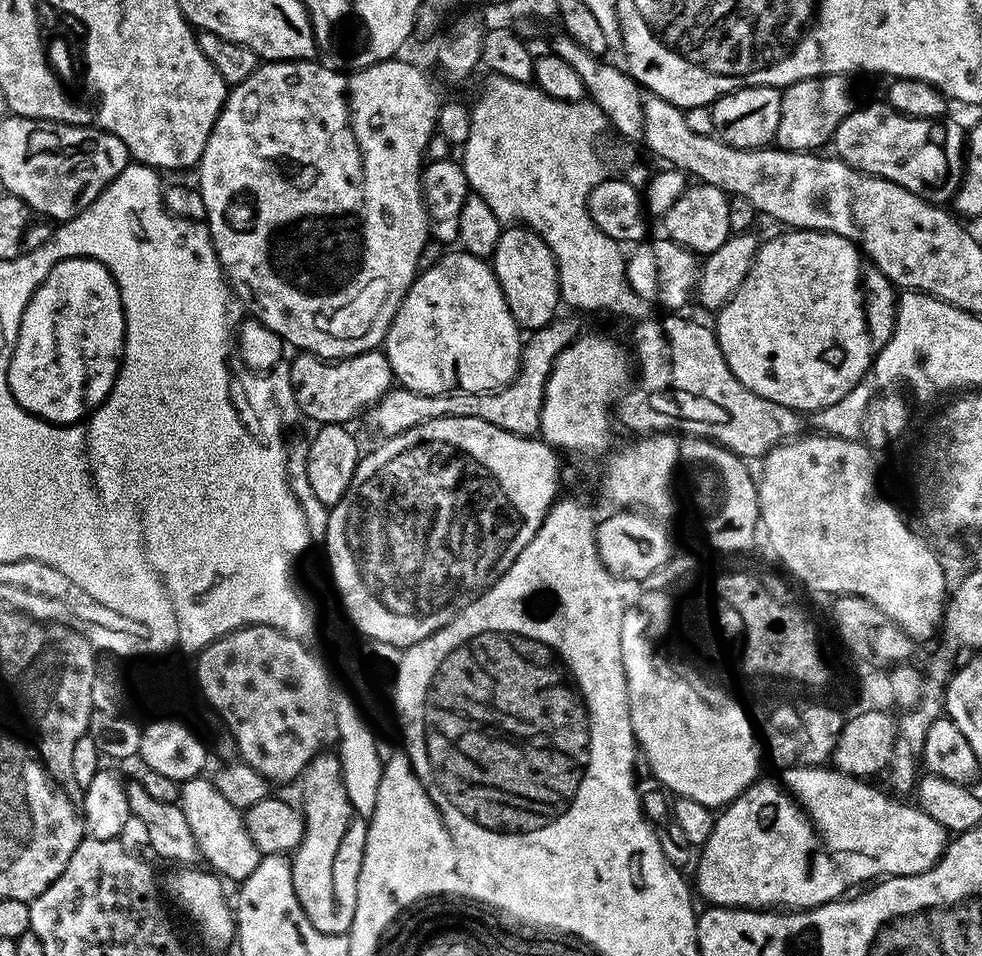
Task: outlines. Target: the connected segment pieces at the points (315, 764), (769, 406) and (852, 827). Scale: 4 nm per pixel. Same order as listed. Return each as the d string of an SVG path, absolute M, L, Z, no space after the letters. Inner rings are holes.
M321 751L308 763L308 767L302 773L304 789L300 796L304 799L302 815L304 818L304 837L294 855L292 861L292 881L294 890L298 894L298 902L310 918L310 922L322 934L334 934L343 936L352 928L354 922L354 906L358 894L358 874L362 870L362 858L366 846L366 834L368 833L368 820L359 816L350 806L350 798L346 798L346 786L342 782L342 770L340 769L339 755Z
M664 314L659 318L635 322L633 328L630 348L634 353L635 367L636 364L640 367L640 392L644 397L637 408L628 408L624 412L624 424L630 431L640 432L636 434L701 436L704 440L715 440L736 456L745 458L763 458L771 448L801 435L801 413L755 396L742 386L742 382L738 382L722 354L720 343L716 341L715 331L709 325L707 328L696 320L687 320L684 314Z
M793 766L791 768L777 771L772 775L776 776L766 777L767 775L765 775L763 778L757 779L755 784L750 785L750 787L748 787L748 789L745 790L737 800L733 800L731 804L727 805L727 807L725 807L723 811L721 811L719 815L717 815L714 830L710 830L710 838L699 849L698 859L694 864L694 869L696 868L696 884L694 880L694 888L698 893L698 896L698 891L700 891L701 898L704 900L708 900L704 902L707 902L709 905L715 906L717 908L754 908L757 910L776 910L781 906L788 910L807 910L810 908L819 908L822 904L831 904L833 900L841 899L841 897L843 897L845 893L847 893L844 891L846 891L847 888L851 886L851 884L861 883L860 885L863 885L865 882L872 882L877 878L887 878L890 876L913 876L914 874L922 874L926 870L930 870L935 864L937 864L937 862L940 861L940 856L948 846L950 834L946 831L945 828L943 828L942 826L938 826L938 822L934 822L934 818L930 818L930 814L926 814L915 803L909 802L909 804L902 804L898 800L891 800L891 798L888 797L886 793L879 792L879 790L876 789L874 785L872 785L875 783L869 782L867 779L858 776L848 776L845 774L845 772L837 772L835 767L832 766Z

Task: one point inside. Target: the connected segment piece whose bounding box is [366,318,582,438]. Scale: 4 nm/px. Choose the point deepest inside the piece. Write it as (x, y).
(516, 407)

